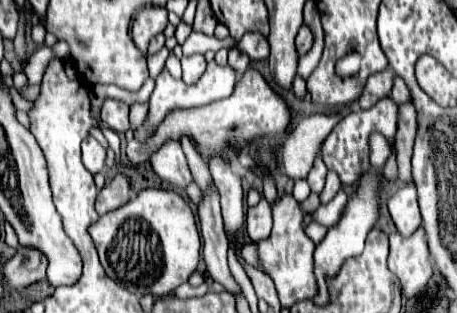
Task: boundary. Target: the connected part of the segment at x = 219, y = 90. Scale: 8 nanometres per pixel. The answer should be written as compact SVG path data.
M214 61L208 63L204 75L198 79L196 85L186 85L184 81L176 81L164 69L160 73L160 77L155 79L155 88L152 92L152 97L150 97L150 113L148 113L144 125L136 131L136 139L140 139L140 141L146 139L154 131L154 127L166 117L166 113L172 111L172 109L176 109L176 107L184 107L184 109L186 107L200 107L200 105L206 105L206 103L212 103L212 101L218 101L218 99L228 97L234 91L234 83L236 83L234 77L236 75L234 75L234 71L228 65L226 67L220 67Z

